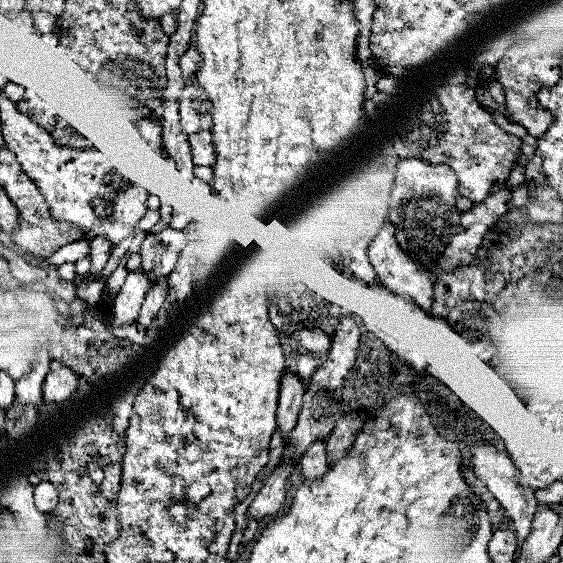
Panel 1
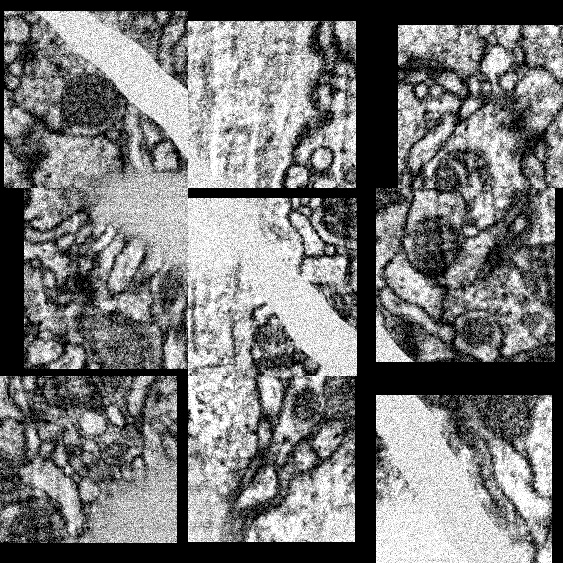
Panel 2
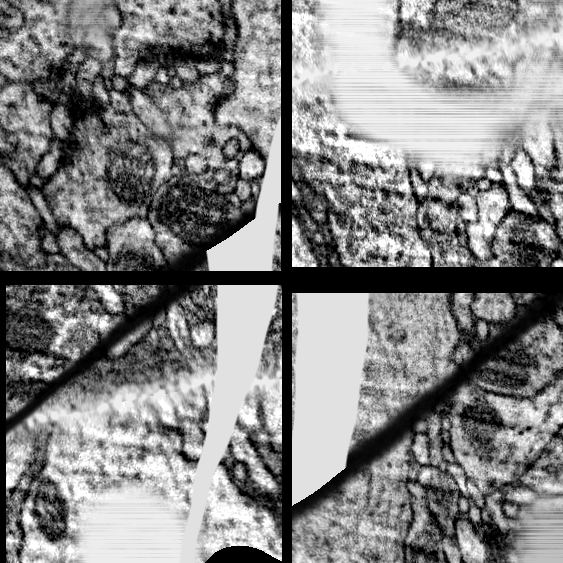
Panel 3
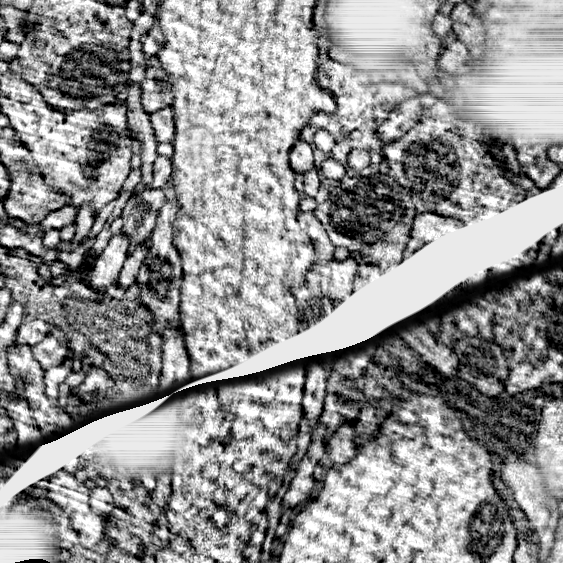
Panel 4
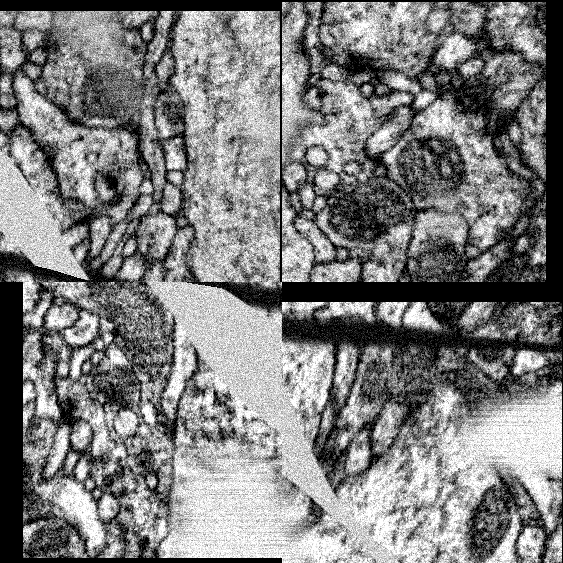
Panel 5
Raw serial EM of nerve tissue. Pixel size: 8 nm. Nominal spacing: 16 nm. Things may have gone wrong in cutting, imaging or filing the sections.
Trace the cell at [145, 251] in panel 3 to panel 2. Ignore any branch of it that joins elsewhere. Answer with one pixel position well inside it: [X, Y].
[435, 228]

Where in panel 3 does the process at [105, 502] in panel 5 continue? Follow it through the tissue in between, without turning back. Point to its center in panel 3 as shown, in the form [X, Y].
[467, 206]

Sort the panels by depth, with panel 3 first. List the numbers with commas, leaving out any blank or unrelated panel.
3, 4, 1, 5, 2

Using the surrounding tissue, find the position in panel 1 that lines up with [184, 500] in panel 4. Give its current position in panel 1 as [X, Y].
[135, 491]

